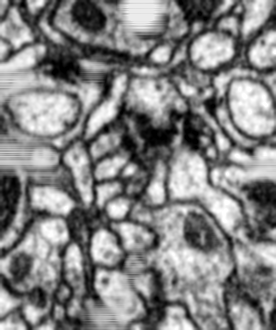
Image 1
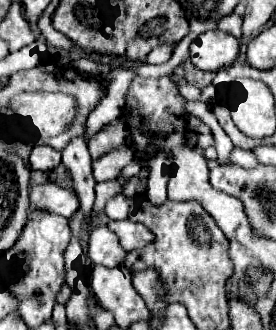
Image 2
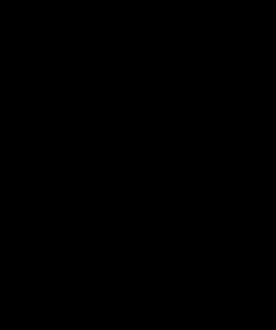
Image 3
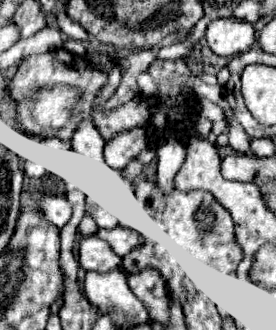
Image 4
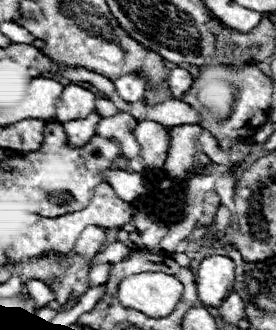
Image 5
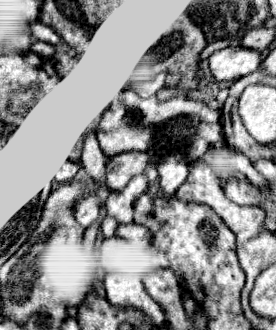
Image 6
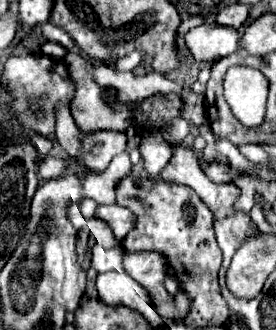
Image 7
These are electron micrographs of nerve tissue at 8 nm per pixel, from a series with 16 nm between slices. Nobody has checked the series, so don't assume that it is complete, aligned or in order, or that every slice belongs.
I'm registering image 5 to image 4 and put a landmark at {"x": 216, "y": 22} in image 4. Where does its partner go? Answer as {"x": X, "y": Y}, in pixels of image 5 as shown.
{"x": 233, "y": 271}

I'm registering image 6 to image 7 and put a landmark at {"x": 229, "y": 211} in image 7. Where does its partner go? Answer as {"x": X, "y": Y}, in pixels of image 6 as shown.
{"x": 254, "y": 234}

